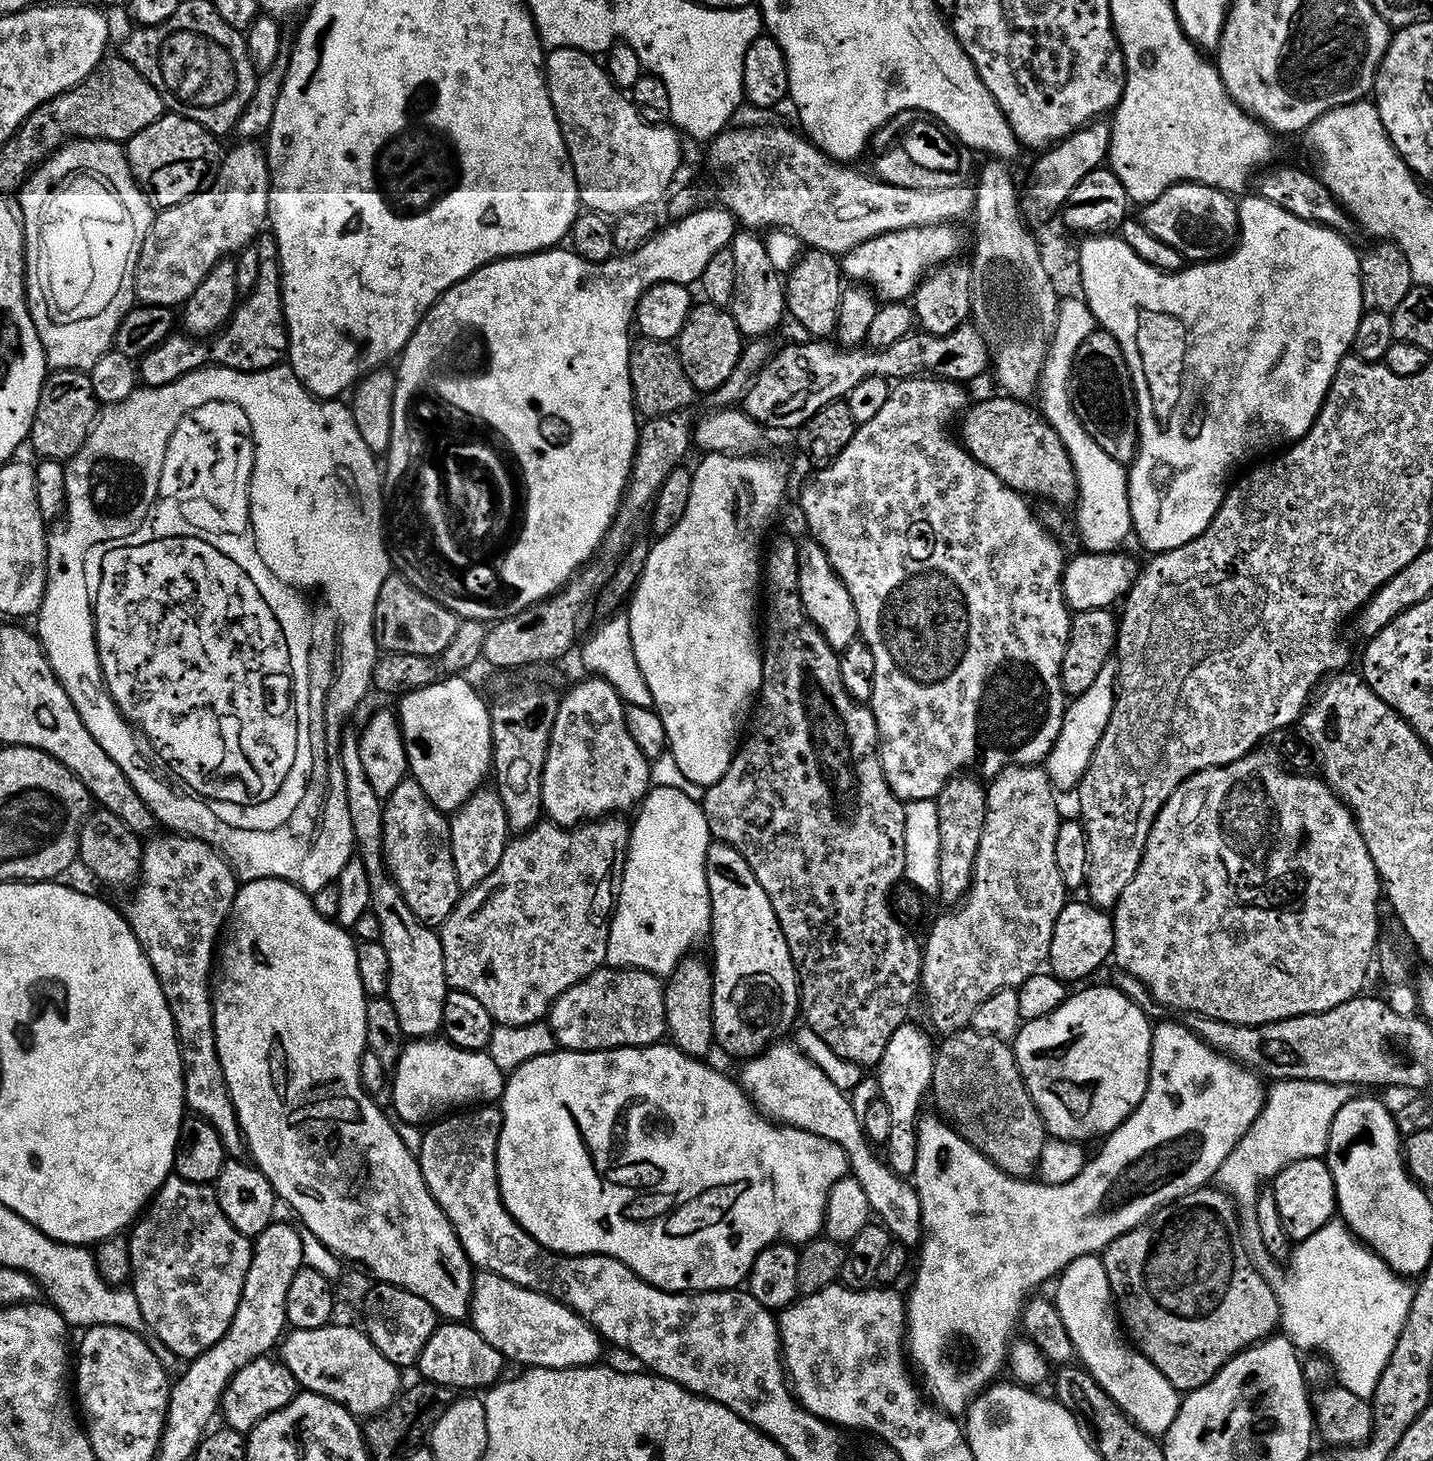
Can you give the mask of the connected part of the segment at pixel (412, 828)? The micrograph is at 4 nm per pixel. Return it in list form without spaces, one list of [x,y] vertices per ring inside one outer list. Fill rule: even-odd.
[[[405,778],[384,804],[384,858],[415,919],[425,926],[437,926],[451,918],[462,889],[454,870],[450,820],[425,798],[411,778]]]

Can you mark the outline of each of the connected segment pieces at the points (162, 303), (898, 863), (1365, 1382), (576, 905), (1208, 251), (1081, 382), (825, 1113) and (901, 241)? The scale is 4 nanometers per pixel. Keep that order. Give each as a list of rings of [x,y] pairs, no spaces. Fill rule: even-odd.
[[[243,141],[233,145],[231,160],[221,162],[222,173],[213,181],[214,186],[201,191],[201,198],[182,208],[176,206],[161,211],[149,228],[147,238],[141,243],[135,274],[135,299],[143,307],[175,309],[185,305],[207,277],[204,268],[213,270],[232,252],[235,243],[249,247],[265,229],[269,210],[271,172],[265,149],[256,142]]]
[[[780,534],[777,535],[777,540],[773,542],[772,549],[771,544],[766,552],[766,563],[762,568],[762,592],[766,597],[768,596],[768,609],[763,609],[762,612],[762,651],[764,654],[764,684],[760,687],[760,694],[758,697],[758,707],[754,712],[754,723],[751,725],[753,736],[748,741],[745,739],[743,743],[739,745],[736,757],[732,760],[730,770],[726,770],[726,774],[714,785],[714,787],[707,789],[704,793],[704,799],[702,801],[702,807],[706,814],[706,822],[710,826],[713,837],[721,844],[728,844],[743,858],[747,860],[750,870],[758,878],[758,882],[762,886],[762,890],[766,890],[766,898],[770,898],[770,902],[774,906],[774,914],[776,915],[776,922],[780,925],[780,932],[784,936],[785,942],[788,944],[788,949],[792,955],[792,961],[796,967],[796,974],[800,982],[800,1011],[802,1013],[802,1020],[807,1027],[814,1030],[814,1034],[818,1034],[818,1038],[822,1038],[822,1042],[826,1042],[826,1046],[830,1046],[830,1050],[834,1050],[834,1054],[838,1054],[838,1058],[843,1060],[849,1060],[851,1064],[860,1065],[861,1069],[870,1070],[875,1069],[880,1063],[880,1059],[886,1051],[886,1046],[890,1043],[890,1038],[894,1037],[895,1031],[902,1027],[904,1024],[909,1023],[910,1016],[908,1011],[912,1008],[912,1003],[918,1000],[918,993],[921,991],[920,987],[920,965],[922,963],[922,948],[916,940],[911,936],[909,929],[905,925],[901,924],[896,919],[892,905],[890,903],[898,885],[905,879],[904,875],[904,809],[905,805],[901,801],[897,800],[892,795],[888,783],[884,778],[884,768],[880,765],[880,753],[878,751],[878,733],[876,730],[876,719],[872,716],[871,707],[864,706],[859,708],[857,701],[852,699],[844,687],[843,680],[840,677],[840,661],[841,657],[837,654],[837,651],[829,647],[827,641],[824,639],[823,633],[818,631],[812,625],[812,621],[808,619],[808,616],[804,613],[804,607],[800,602],[800,550],[797,541],[792,540],[790,537]]]
[[[1342,1222],[1322,1226],[1318,1234],[1299,1241],[1291,1253],[1286,1275],[1289,1285],[1287,1292],[1284,1292],[1284,1304],[1280,1307],[1283,1335],[1301,1353],[1312,1352],[1308,1354],[1323,1357],[1339,1387],[1369,1401],[1398,1346],[1398,1338],[1406,1326],[1406,1318],[1414,1302],[1415,1287],[1397,1276],[1371,1249],[1364,1247]]]
[[[605,818],[599,822],[589,822],[583,826],[577,826],[571,830],[560,827],[559,824],[551,822],[541,822],[529,832],[517,835],[509,839],[508,848],[502,854],[500,863],[499,879],[504,879],[504,885],[453,934],[444,940],[444,965],[446,966],[446,978],[449,989],[457,992],[464,992],[470,998],[482,1002],[492,1015],[493,1021],[497,1025],[517,1028],[527,1024],[539,1024],[551,1012],[556,999],[566,990],[573,988],[578,982],[578,976],[568,972],[565,976],[556,976],[555,964],[565,956],[572,960],[576,968],[588,968],[584,970],[600,970],[605,967],[608,959],[608,930],[610,927],[610,917],[614,911],[614,893],[617,891],[618,873],[624,867],[624,857],[628,851],[628,837],[630,835],[629,825],[623,824],[620,818]]]
[[[1174,184],[1162,198],[1143,209],[1143,223],[1149,237],[1161,240],[1192,264],[1207,264],[1232,251],[1238,240],[1240,221],[1233,197],[1226,192],[1217,192],[1204,184]]]
[[[1093,331],[1084,345],[1077,350],[1073,370],[1069,378],[1068,398],[1072,404],[1072,414],[1076,415],[1082,429],[1090,436],[1108,457],[1125,466],[1131,465],[1136,458],[1138,447],[1138,421],[1134,411],[1134,393],[1128,374],[1128,366],[1124,362],[1122,350],[1109,332]]]
[[[784,1042],[751,1057],[745,1064],[748,1065],[738,1080],[756,1111],[769,1121],[837,1144],[848,1156],[851,1175],[860,1181],[875,1219],[887,1229],[891,1239],[904,1246],[919,1245],[922,1240],[920,1199],[915,1187],[896,1176],[881,1157],[879,1160],[872,1153],[873,1145],[864,1135],[861,1117],[852,1109],[849,1097],[831,1084],[822,1070],[806,1059],[799,1048],[787,1048]]]
[[[939,224],[929,228],[911,228],[901,232],[891,232],[874,238],[848,253],[842,260],[842,272],[860,286],[867,286],[881,301],[908,302],[915,297],[916,289],[926,274],[951,264],[964,248],[964,236],[959,227]],[[916,264],[920,268],[916,268]],[[896,271],[904,272],[904,281],[896,277]],[[869,284],[869,285],[868,285]]]

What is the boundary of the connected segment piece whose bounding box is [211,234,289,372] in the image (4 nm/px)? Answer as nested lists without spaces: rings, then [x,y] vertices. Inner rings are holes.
[[[264,234],[259,237],[260,269],[256,272],[256,285],[248,301],[235,309],[226,327],[211,341],[213,365],[239,372],[264,372],[285,363],[288,354],[288,324],[284,320],[280,255],[276,237]]]

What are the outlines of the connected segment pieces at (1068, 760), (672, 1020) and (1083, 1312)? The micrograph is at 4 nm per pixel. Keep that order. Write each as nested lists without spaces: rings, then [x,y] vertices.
[[[1105,667],[1098,674],[1094,686],[1081,696],[1075,697],[1067,705],[1064,713],[1064,725],[1062,734],[1057,738],[1046,761],[1048,779],[1052,781],[1053,789],[1068,792],[1077,787],[1092,761],[1092,755],[1102,742],[1106,734],[1106,726],[1110,726],[1110,714],[1114,714],[1114,702],[1116,701],[1116,672],[1111,667]]]
[[[686,958],[667,977],[664,989],[666,1002],[667,1039],[689,1058],[704,1058],[714,1048],[712,1034],[712,968],[700,960]]]
[[[1099,1255],[1078,1258],[1062,1273],[1056,1286],[1056,1310],[1084,1371],[1140,1432],[1151,1438],[1167,1436],[1180,1413],[1181,1393],[1170,1386],[1168,1379],[1145,1356],[1126,1343],[1103,1259]]]

